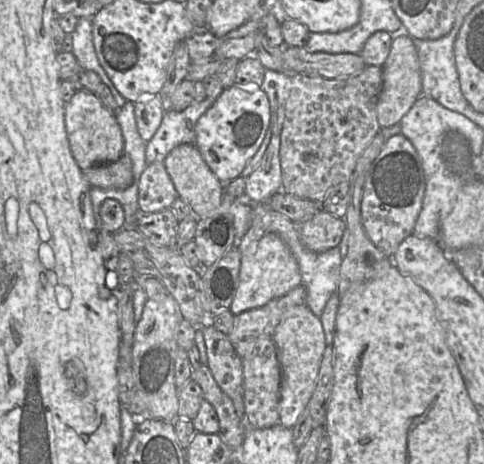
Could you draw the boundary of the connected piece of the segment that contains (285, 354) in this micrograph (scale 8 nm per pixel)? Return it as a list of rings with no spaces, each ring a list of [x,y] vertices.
[[[304,304],[291,308],[281,318],[273,333],[277,358],[281,367],[279,399],[280,424],[292,429],[308,405],[315,390],[323,353],[325,334],[319,317]]]

